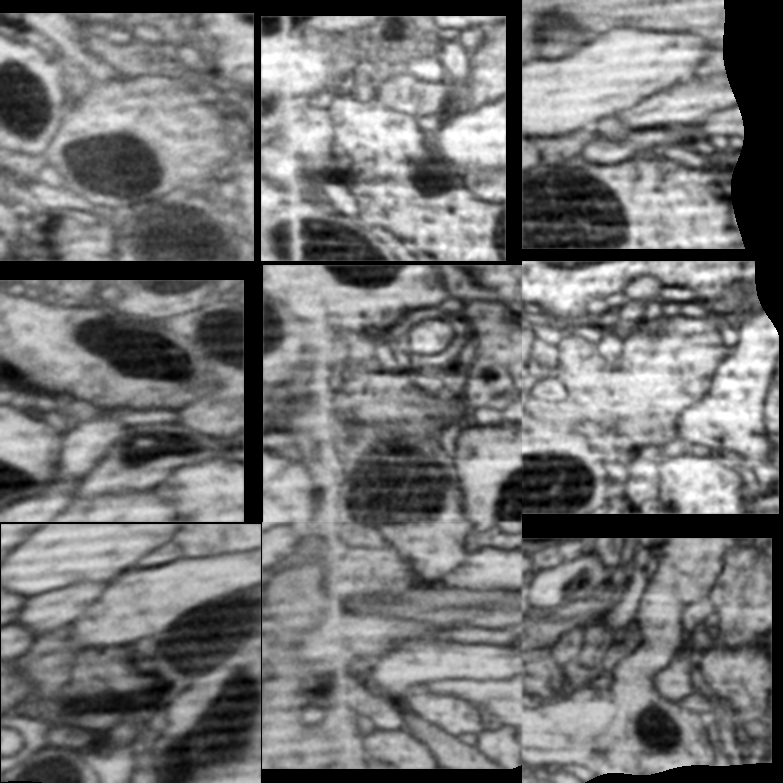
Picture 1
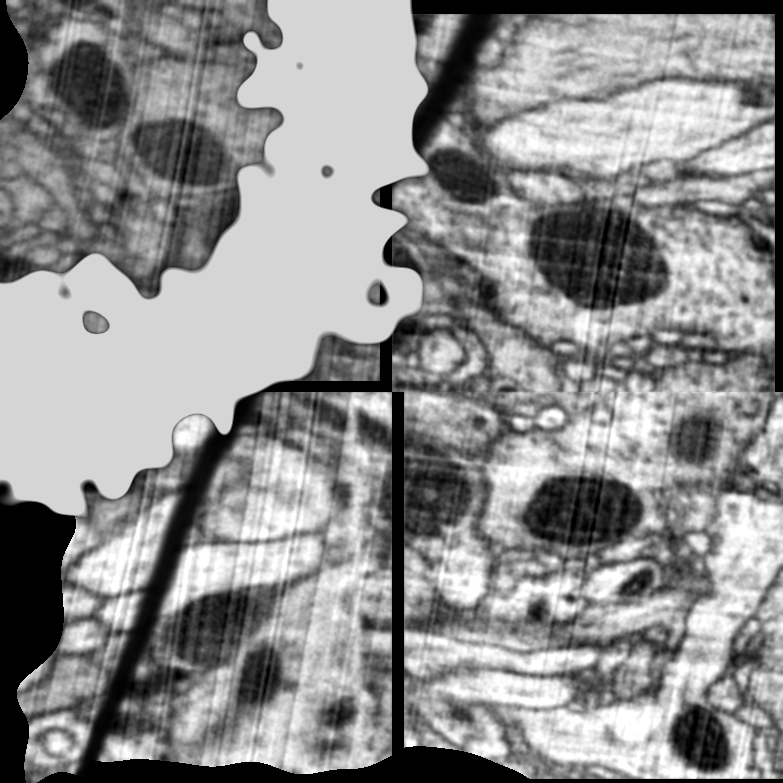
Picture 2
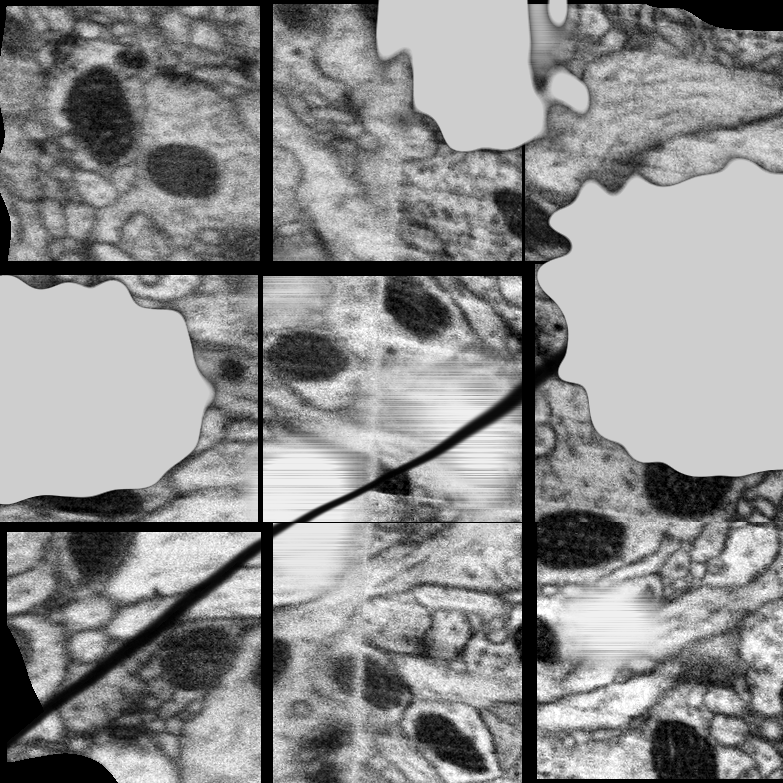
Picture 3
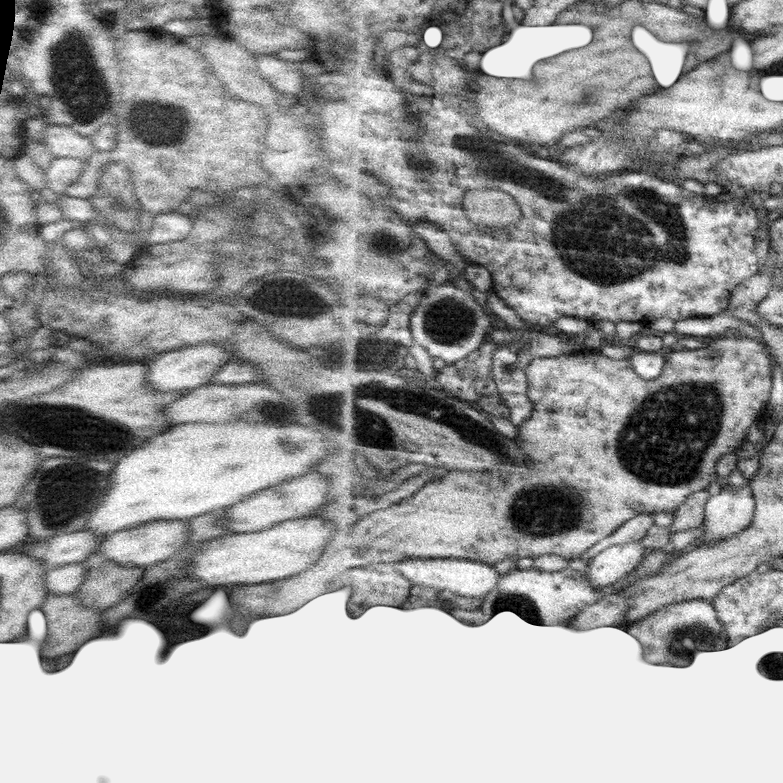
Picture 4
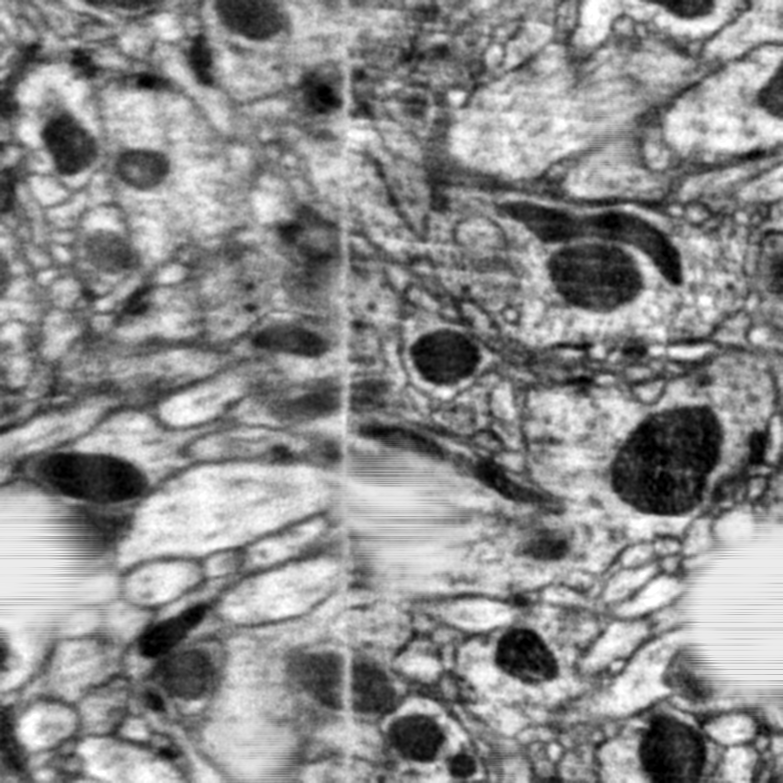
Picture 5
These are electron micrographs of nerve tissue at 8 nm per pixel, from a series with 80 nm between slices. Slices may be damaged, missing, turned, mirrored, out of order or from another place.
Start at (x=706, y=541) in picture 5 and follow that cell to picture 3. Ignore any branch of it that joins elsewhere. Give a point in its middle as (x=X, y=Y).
(x=710, y=544)

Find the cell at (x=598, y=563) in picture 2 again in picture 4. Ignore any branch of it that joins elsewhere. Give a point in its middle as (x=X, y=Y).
(x=635, y=531)

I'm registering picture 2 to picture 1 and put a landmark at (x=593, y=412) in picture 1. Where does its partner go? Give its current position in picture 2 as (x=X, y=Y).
(x=641, y=440)

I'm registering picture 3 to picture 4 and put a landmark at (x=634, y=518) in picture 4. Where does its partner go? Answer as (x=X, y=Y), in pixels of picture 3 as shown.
(x=658, y=546)

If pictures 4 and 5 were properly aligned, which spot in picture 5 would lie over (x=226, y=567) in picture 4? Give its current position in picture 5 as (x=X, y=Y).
(x=229, y=611)

